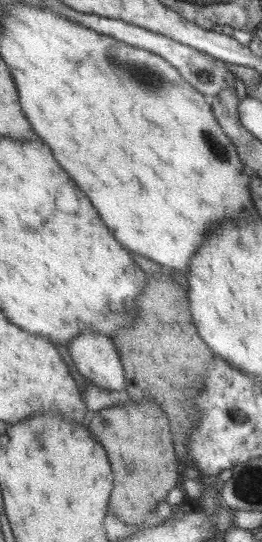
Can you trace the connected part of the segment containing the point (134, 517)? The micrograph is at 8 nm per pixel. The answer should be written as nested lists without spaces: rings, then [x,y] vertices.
[[[128,400],[123,406],[117,405],[95,412],[87,429],[105,450],[110,463],[113,491],[109,497],[109,511],[125,525],[139,525],[182,479],[165,412],[157,403],[149,400],[143,400],[139,404]]]

